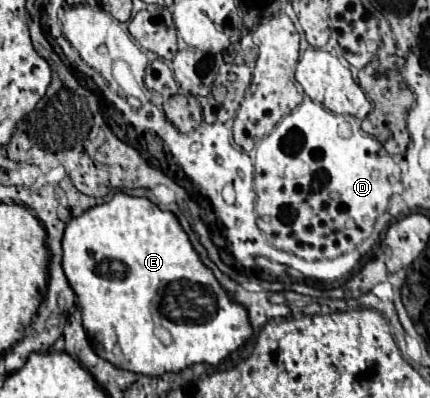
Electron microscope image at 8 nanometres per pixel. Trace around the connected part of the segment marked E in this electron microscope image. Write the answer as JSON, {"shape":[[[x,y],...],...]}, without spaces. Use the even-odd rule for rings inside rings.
{"shape":[[[118,192],[118,194],[112,196],[110,202],[104,202],[100,206],[88,208],[82,216],[70,220],[70,224],[66,224],[66,230],[64,230],[64,236],[62,236],[62,270],[66,274],[68,286],[76,294],[78,308],[82,312],[84,330],[88,332],[88,336],[92,338],[96,348],[104,348],[106,360],[110,364],[114,364],[116,368],[122,368],[122,370],[128,370],[128,372],[136,372],[136,374],[146,374],[146,376],[160,376],[164,372],[180,372],[186,366],[196,364],[196,362],[204,362],[204,364],[216,366],[230,352],[234,352],[238,346],[242,346],[252,336],[252,328],[250,328],[246,310],[242,306],[230,302],[230,298],[226,296],[226,290],[218,284],[214,274],[200,262],[200,258],[194,252],[188,236],[182,232],[176,216],[172,212],[160,210],[156,204],[152,204],[146,198],[134,198],[134,196]]]}

